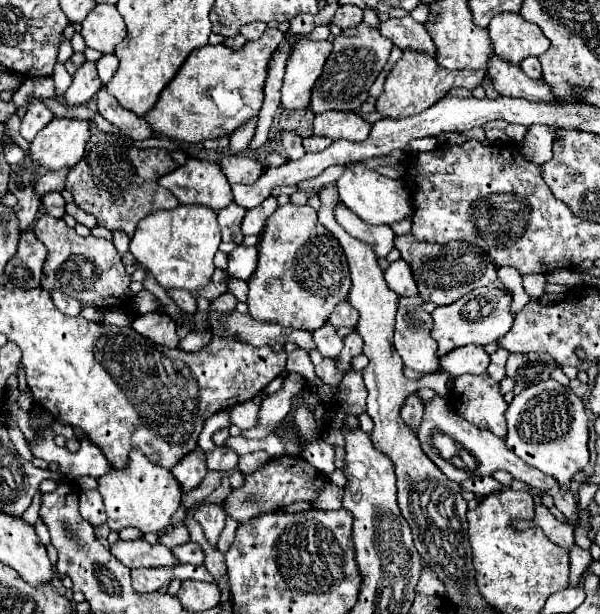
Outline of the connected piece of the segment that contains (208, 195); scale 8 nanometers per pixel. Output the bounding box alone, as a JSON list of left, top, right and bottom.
[157,158,231,210]

